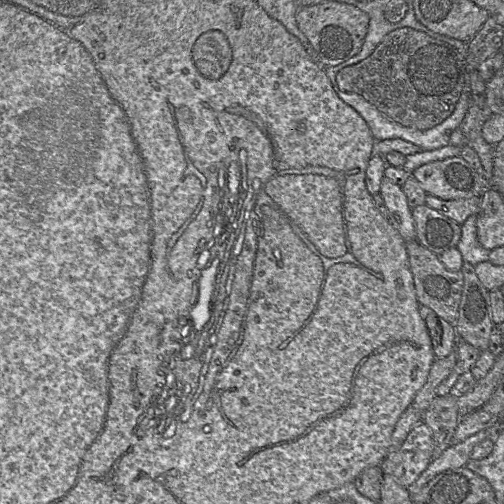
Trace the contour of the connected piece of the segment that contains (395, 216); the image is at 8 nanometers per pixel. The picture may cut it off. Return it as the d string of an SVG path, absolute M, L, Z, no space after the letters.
M383 177L380 194L389 211L388 220L399 232L403 240L405 242L417 240L412 209L408 206L402 187Z

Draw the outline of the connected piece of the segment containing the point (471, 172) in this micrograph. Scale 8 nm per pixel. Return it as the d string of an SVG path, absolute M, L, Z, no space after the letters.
M449 157L423 164L412 172L423 190L442 200L482 196L487 182L462 157Z

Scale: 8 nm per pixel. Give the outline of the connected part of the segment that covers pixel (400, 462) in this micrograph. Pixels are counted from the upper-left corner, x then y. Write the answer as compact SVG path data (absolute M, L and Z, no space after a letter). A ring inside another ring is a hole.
M421 421L409 432L397 451L387 454L380 468L398 484L408 488L432 462L433 448L432 432Z

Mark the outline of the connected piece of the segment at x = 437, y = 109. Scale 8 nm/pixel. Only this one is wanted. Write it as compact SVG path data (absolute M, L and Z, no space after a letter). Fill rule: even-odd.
M410 27L388 33L366 59L342 69L336 81L341 91L362 96L387 118L416 130L428 130L447 119L464 86L470 86L465 56Z

